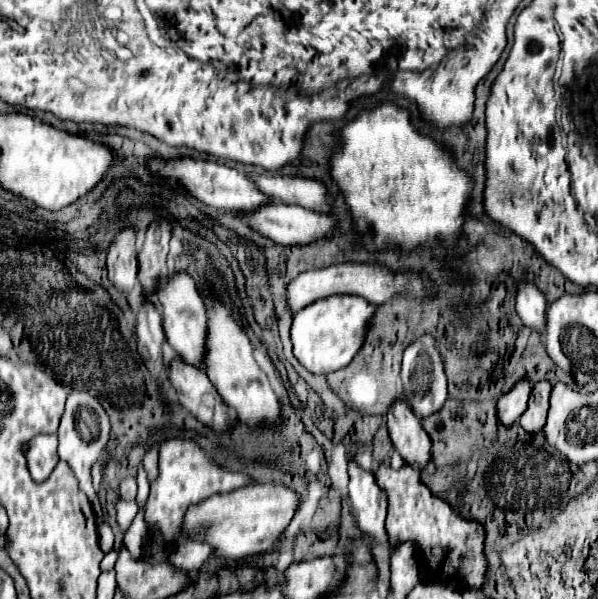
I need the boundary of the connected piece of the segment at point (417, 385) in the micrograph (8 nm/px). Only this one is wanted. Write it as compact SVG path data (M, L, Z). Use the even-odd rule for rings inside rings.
M429 333L407 345L403 353L403 369L401 369L401 381L403 381L403 393L405 401L411 405L411 409L423 419L435 411L439 411L447 399L447 377L443 369L443 361L439 355L437 339Z

